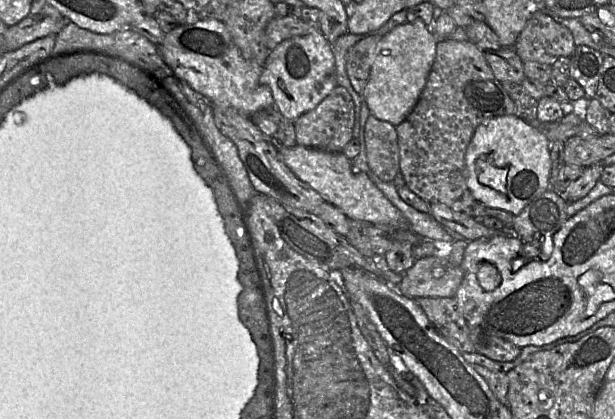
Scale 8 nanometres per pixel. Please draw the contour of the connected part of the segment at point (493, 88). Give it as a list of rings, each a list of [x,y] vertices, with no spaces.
[[[438,40],[426,85],[410,114],[396,126],[400,172],[408,188],[429,203],[450,207],[467,189],[465,153],[476,128],[488,119],[515,115],[516,111],[483,51],[468,40]]]

